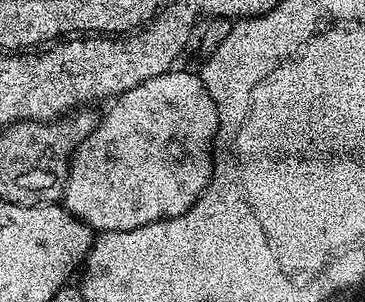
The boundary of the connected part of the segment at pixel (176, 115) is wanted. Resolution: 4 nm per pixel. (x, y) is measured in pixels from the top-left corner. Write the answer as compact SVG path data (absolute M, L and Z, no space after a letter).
M180 71L158 74L158 78L150 78L115 97L113 108L99 117L96 129L72 156L62 203L93 233L134 230L150 222L186 214L210 182L212 146L220 132L218 110L214 110L214 98L210 98L199 75L195 71Z

